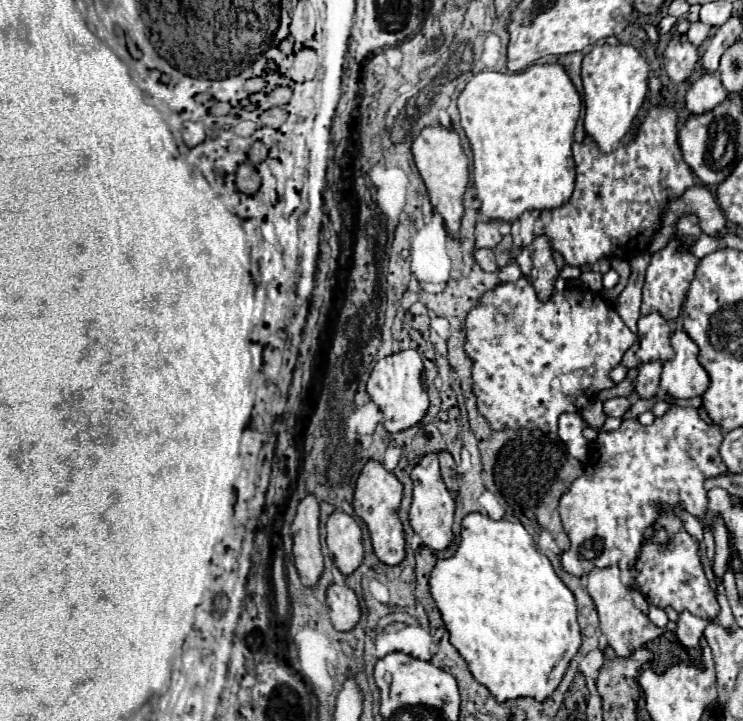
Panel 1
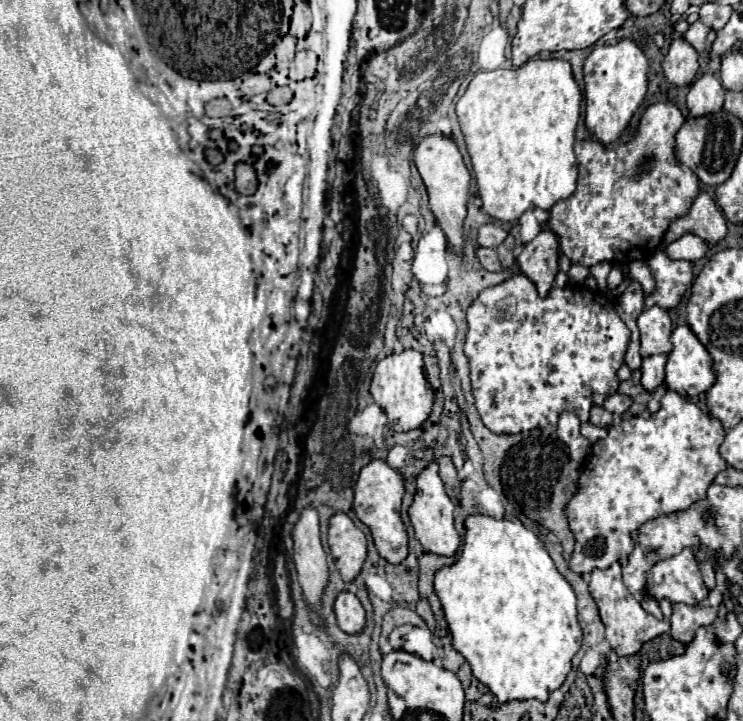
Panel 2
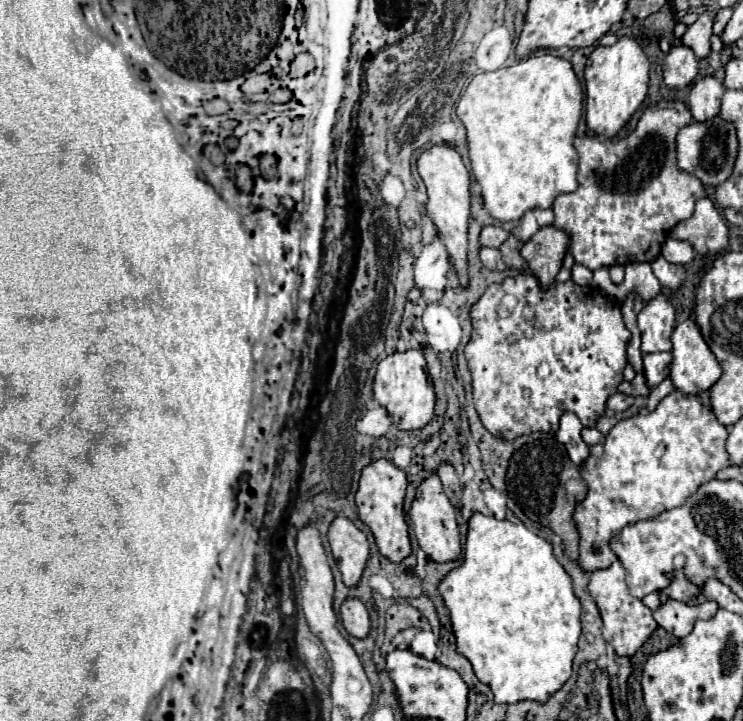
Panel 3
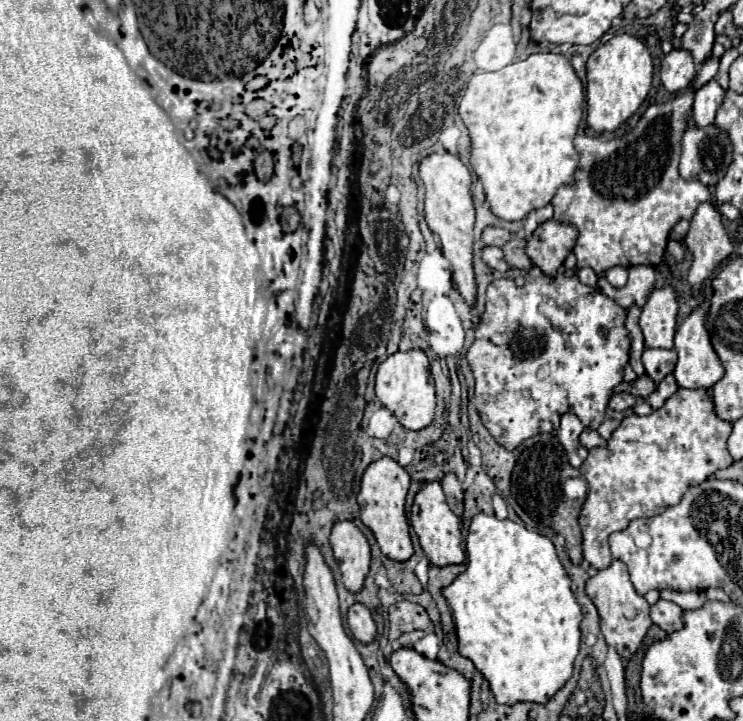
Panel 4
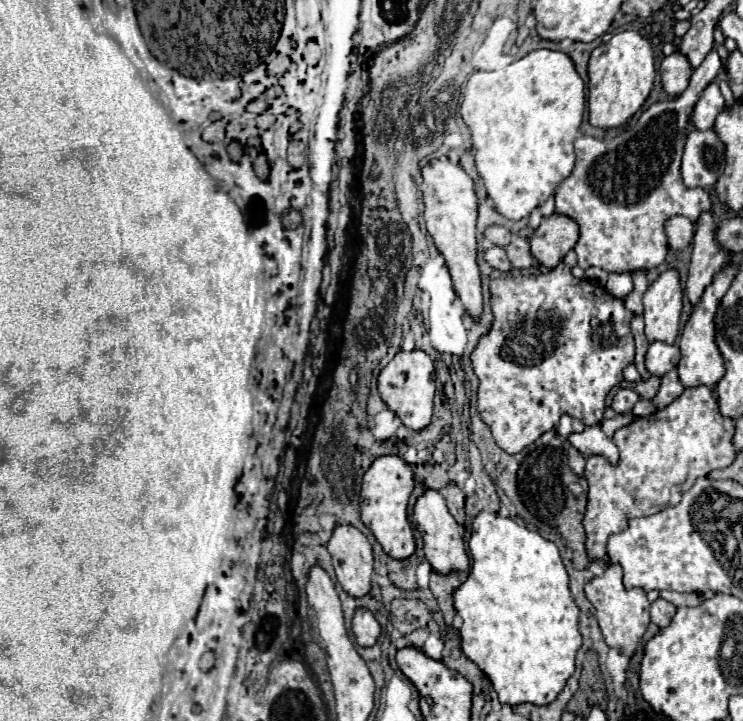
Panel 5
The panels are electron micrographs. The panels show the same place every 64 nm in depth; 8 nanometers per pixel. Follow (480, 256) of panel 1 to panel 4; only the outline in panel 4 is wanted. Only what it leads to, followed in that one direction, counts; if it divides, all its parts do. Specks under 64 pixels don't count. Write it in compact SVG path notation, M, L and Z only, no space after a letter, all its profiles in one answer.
M496 246L484 248L484 250L482 250L482 260L484 260L490 268L500 270L500 272L504 272L504 270L508 270L508 268L510 268L510 266L506 264L506 260L504 260L502 250L500 250L500 248L496 248Z

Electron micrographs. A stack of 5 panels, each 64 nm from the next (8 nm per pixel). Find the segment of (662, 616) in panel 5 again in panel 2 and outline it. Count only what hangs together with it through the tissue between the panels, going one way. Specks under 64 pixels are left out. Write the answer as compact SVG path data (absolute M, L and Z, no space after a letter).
M716 558L716 586L710 590L710 596L698 604L698 606L686 606L686 604L674 604L672 606L672 618L670 618L670 624L672 624L672 638L682 642L682 644L690 644L696 630L702 628L702 626L710 626L714 620L716 620L716 614L718 614L718 606L720 606L720 600L722 600L722 594L724 594L724 588L726 588L726 576L724 572L720 572L720 566L722 562Z

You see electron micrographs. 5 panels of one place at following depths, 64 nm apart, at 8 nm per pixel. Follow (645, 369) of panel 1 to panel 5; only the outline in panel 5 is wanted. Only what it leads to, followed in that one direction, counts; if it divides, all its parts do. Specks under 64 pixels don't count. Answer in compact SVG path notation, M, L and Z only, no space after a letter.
M654 342L646 352L646 368L652 376L664 376L672 368L676 368L678 360L680 360L680 348L676 344L668 346L664 342Z

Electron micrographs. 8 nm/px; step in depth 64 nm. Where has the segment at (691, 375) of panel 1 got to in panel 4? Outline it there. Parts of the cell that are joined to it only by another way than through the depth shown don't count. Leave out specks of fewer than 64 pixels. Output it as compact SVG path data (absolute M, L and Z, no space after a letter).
M704 300L676 330L674 336L674 350L678 354L678 362L674 368L674 378L680 388L712 388L722 376L724 376L724 366L720 358L716 356L710 336L706 332L706 312L708 312L708 302Z

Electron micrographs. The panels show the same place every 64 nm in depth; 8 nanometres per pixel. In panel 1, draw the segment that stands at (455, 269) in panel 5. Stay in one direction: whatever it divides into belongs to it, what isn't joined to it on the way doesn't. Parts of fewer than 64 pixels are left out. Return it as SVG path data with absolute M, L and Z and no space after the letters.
M440 124L428 126L418 134L418 138L414 138L412 154L414 154L416 168L428 188L428 196L430 196L434 210L444 218L446 228L454 236L458 236L460 218L464 212L462 194L468 184L468 158L462 150L462 142L460 142L458 132L452 126L440 126Z

